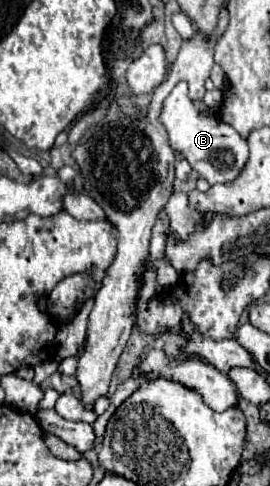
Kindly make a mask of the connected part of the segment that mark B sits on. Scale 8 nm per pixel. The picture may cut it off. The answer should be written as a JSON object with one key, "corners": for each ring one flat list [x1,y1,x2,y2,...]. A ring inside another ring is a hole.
{"corners":[[177,84,175,90,163,104,163,114,159,118,169,134,171,148,185,156,193,170,199,172,211,186,213,184,229,184,233,182,247,164,249,150,245,138,241,138,229,124,219,122,215,116,201,114,197,104,193,104,187,96,187,84]]}

